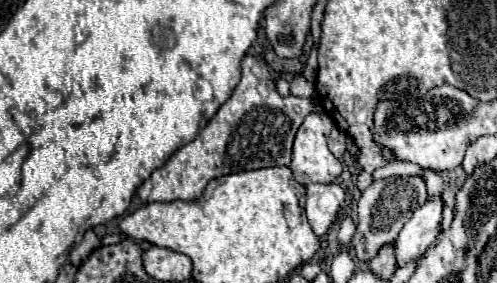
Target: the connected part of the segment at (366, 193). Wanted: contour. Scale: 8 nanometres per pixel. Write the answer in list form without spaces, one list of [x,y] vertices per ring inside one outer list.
[[[388,177],[388,179],[374,181],[368,189],[364,189],[358,201],[360,223],[352,237],[352,247],[356,249],[358,259],[370,261],[382,245],[396,241],[402,225],[412,217],[412,213],[426,199],[428,199],[426,185],[424,185],[424,179],[420,177]]]

